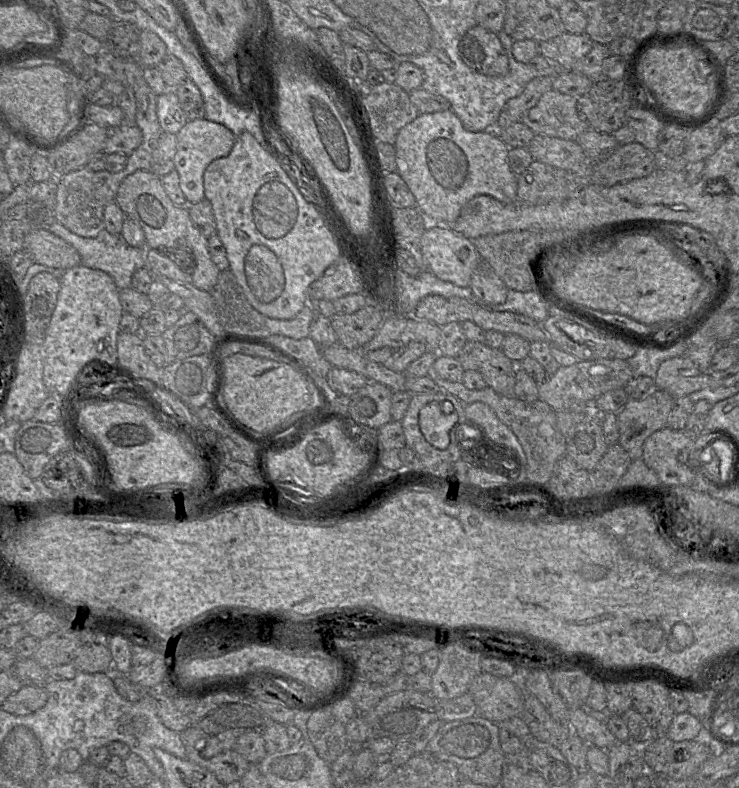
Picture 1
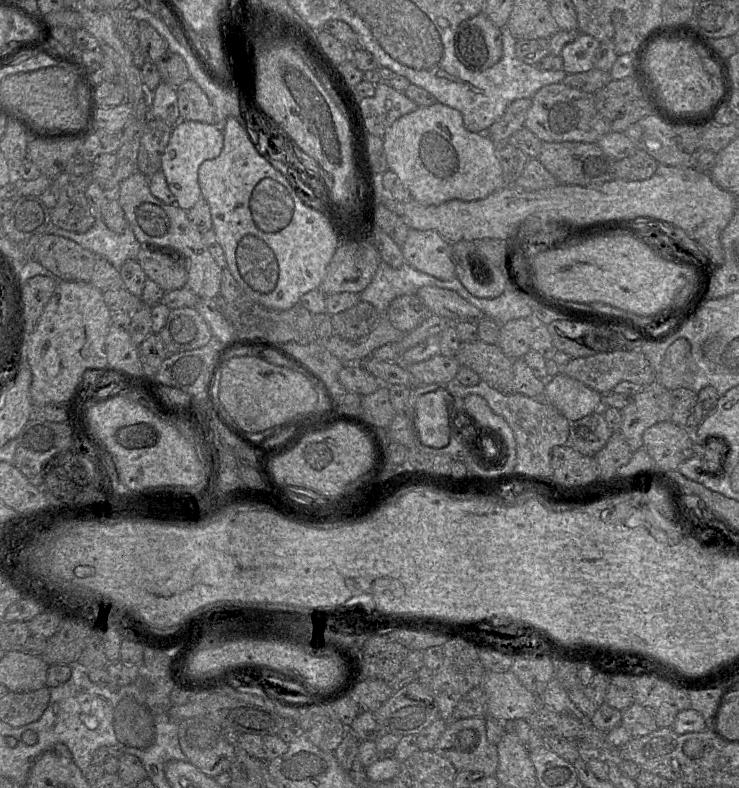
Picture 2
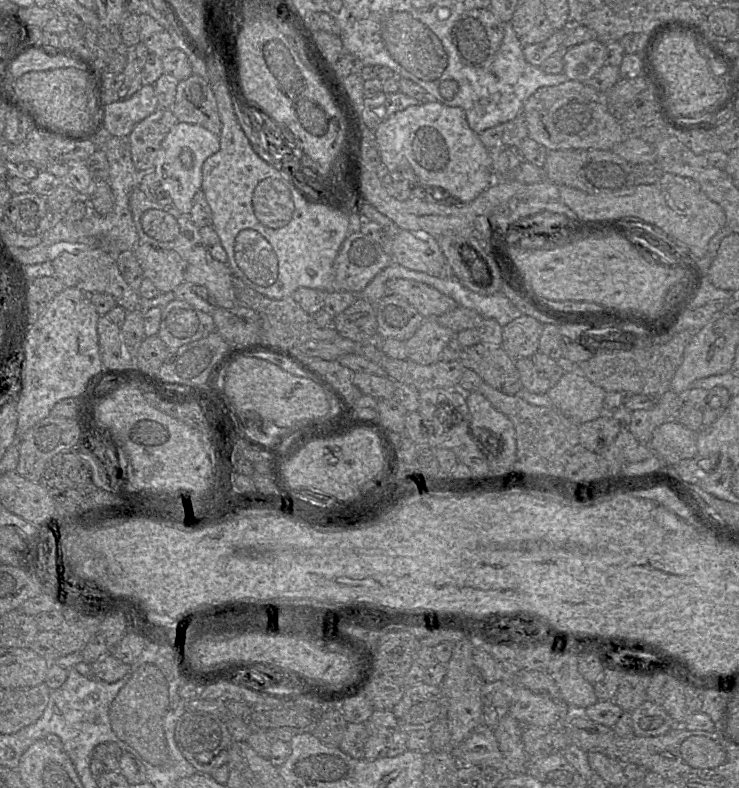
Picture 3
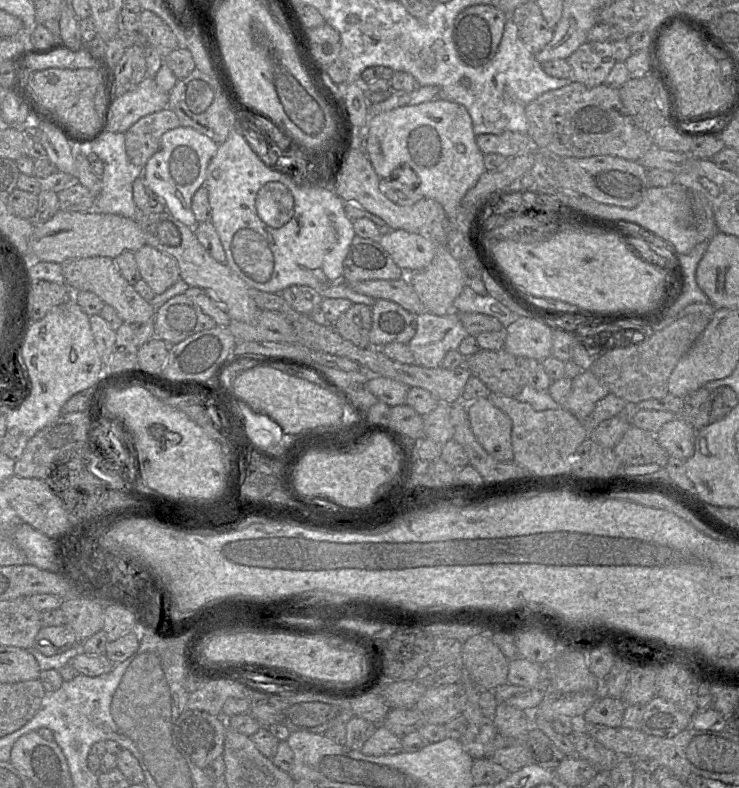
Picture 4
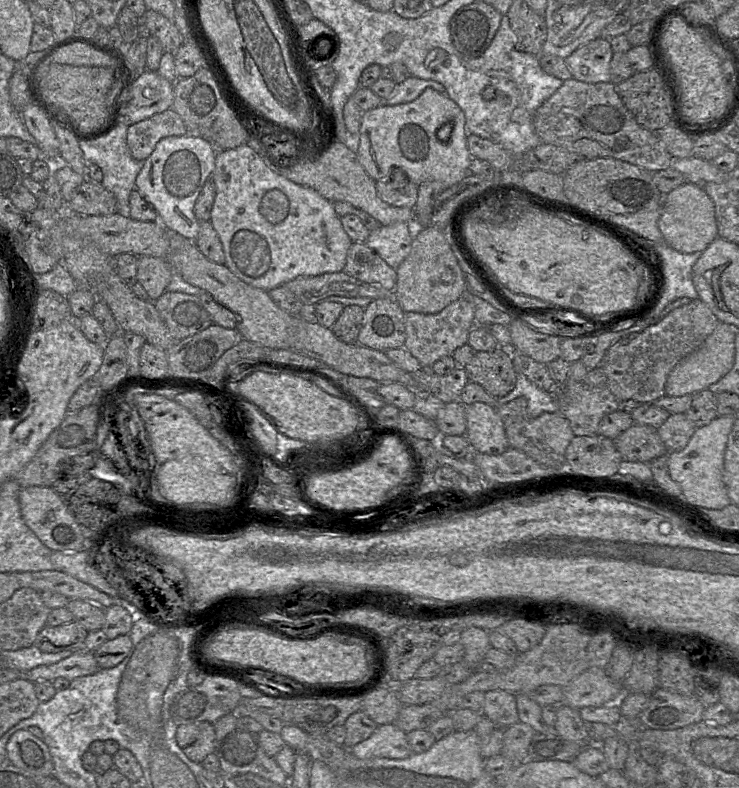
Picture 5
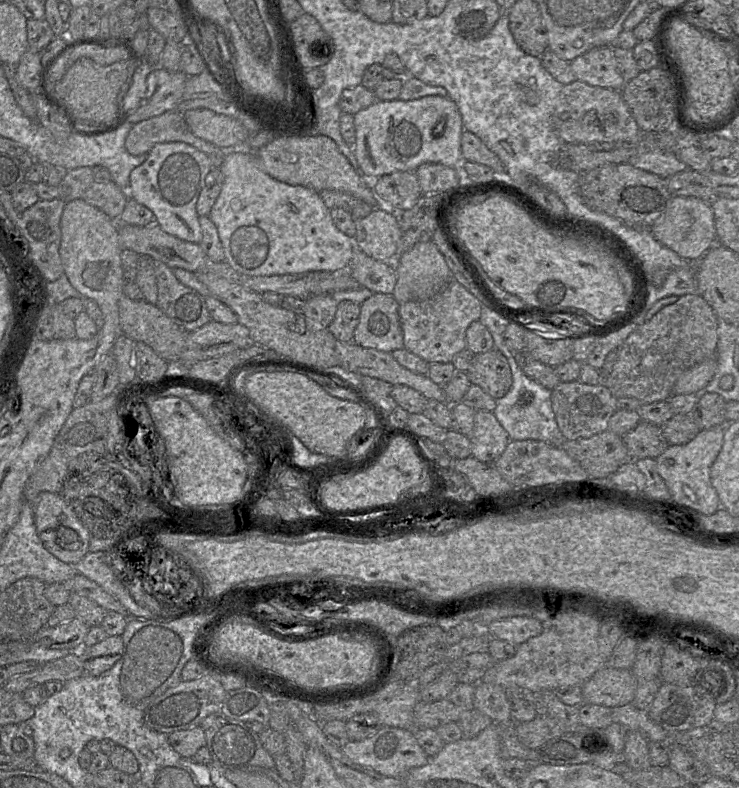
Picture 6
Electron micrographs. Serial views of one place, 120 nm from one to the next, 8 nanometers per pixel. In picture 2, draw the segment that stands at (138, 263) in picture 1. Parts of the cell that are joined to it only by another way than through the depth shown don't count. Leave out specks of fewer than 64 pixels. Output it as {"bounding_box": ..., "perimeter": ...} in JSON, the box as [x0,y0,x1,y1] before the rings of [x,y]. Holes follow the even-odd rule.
{"bounding_box":[53,219,142,269],"perimeter":[[[96,219],[94,225],[84,233],[68,231],[54,227],[53,231],[69,238],[82,247],[105,257],[115,268],[119,269],[128,259],[137,259],[142,244],[137,240],[128,225],[121,233],[107,227],[102,219]]]}

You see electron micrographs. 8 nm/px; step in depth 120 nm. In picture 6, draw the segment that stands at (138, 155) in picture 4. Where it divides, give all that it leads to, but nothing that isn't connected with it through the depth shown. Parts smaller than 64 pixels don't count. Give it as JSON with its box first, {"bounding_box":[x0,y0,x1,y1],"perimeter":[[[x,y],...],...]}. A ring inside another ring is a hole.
{"bounding_box":[125,110,226,168],"perimeter":[[[177,110],[150,117],[133,124],[125,140],[125,148],[132,155],[148,154],[157,143],[184,142],[206,154],[212,168],[219,168],[226,151],[197,138],[189,130],[183,114]]]}

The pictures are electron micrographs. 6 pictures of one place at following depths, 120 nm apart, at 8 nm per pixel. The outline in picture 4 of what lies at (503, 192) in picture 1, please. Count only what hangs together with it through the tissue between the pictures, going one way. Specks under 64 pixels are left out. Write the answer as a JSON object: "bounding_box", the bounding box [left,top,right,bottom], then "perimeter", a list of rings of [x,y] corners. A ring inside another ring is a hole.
{"bounding_box":[366,98,486,224],"perimeter":[[[441,98],[402,106],[371,115],[368,119],[366,153],[379,178],[399,167],[410,167],[419,179],[424,199],[438,202],[454,224],[461,213],[461,200],[486,171],[484,154],[476,144],[472,120],[466,108]]]}

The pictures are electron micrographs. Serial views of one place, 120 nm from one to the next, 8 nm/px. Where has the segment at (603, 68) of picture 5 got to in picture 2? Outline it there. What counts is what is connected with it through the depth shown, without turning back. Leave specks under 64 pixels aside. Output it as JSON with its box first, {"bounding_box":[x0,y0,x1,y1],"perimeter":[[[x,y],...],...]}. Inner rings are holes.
{"bounding_box":[559,33,600,74],"perimeter":[[[579,33],[570,43],[566,44],[559,56],[567,74],[589,71],[594,68],[594,56],[600,42],[594,37]]]}

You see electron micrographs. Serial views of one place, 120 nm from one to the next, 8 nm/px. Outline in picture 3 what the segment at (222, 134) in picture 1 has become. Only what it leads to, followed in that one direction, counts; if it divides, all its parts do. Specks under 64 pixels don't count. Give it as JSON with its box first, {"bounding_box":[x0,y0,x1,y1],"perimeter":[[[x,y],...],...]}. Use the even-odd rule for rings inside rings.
{"bounding_box":[153,122,220,216],"perimeter":[[[178,122],[163,139],[154,160],[153,171],[161,187],[170,195],[172,206],[181,214],[189,216],[192,198],[201,189],[202,166],[205,160],[220,148],[219,135],[196,124]]]}

